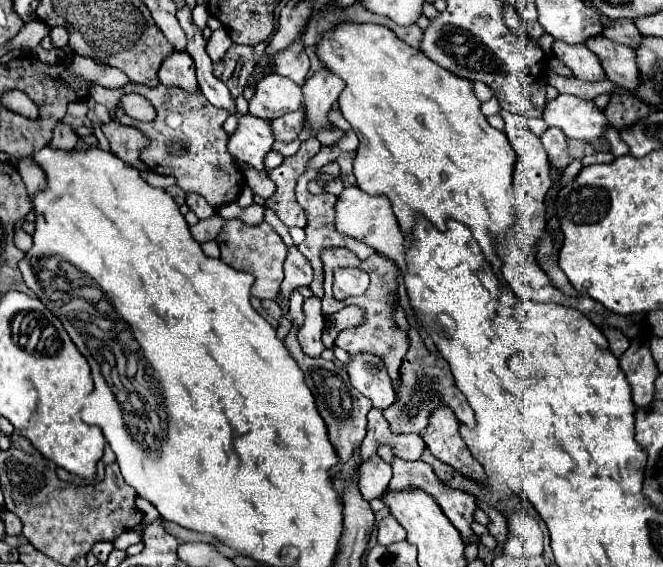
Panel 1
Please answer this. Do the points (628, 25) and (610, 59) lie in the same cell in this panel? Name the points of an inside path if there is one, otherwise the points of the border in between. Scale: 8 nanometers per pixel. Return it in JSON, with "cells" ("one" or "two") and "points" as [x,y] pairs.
{"cells":"two","points":[[603,35],[606,36],[609,40],[612,40],[613,42],[624,44],[625,46],[628,46],[629,48],[635,50]]}

